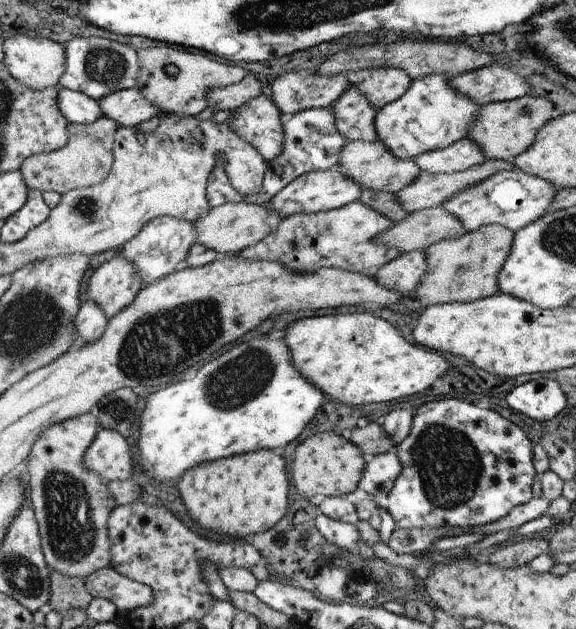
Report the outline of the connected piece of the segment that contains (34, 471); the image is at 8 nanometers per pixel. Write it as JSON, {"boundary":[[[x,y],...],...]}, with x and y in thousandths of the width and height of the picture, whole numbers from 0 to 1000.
{"boundary":[[[144,658],[116,669],[106,669],[71,690],[56,720],[40,742],[47,755],[52,784],[49,785],[52,804],[63,819],[69,838],[71,866],[76,873],[78,890],[85,903],[116,917],[148,919],[172,905],[191,900],[193,857],[189,857],[189,822],[203,806],[193,777],[186,777],[186,766],[179,758],[155,749],[148,742],[148,722],[174,685],[170,663]]]}

